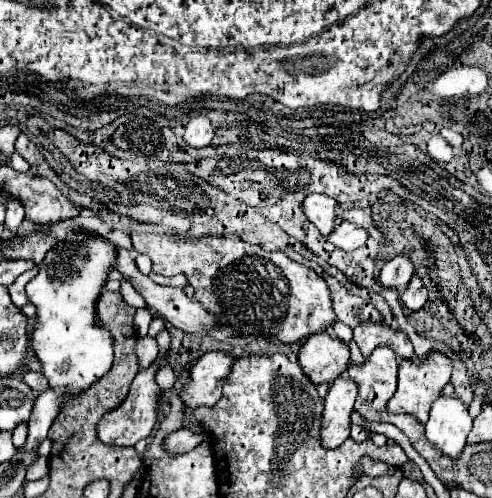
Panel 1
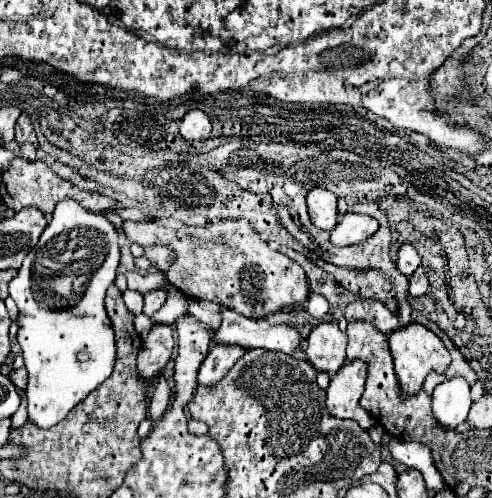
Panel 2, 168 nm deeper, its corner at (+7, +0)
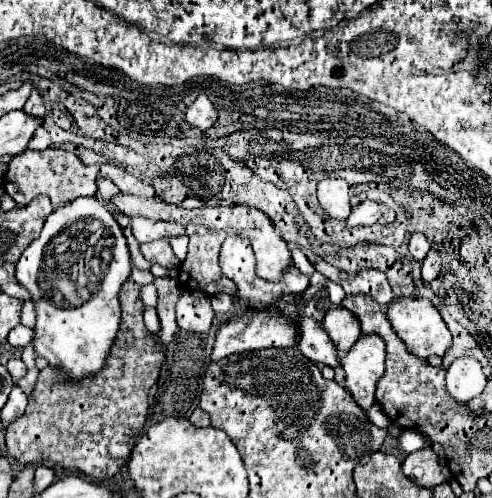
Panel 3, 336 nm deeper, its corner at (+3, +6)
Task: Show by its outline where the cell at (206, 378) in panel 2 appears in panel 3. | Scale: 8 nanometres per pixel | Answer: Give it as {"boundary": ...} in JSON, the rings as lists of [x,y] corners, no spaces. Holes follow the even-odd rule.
{"boundary":[[[230,235],[220,251],[220,267],[226,277],[230,277],[238,285],[238,299],[246,301],[246,311],[234,315],[230,321],[222,323],[216,331],[216,343],[212,351],[212,361],[220,361],[222,357],[228,357],[232,353],[246,353],[266,347],[296,347],[298,343],[298,325],[294,319],[290,319],[284,313],[270,311],[278,297],[290,295],[290,293],[304,293],[310,285],[308,277],[300,273],[296,267],[288,265],[284,271],[284,277],[280,281],[264,281],[254,271],[254,253],[250,247],[250,241],[246,237]]]}

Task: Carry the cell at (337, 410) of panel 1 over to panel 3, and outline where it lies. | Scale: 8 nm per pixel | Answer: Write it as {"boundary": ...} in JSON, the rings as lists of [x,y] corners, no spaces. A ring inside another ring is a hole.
{"boundary":[[[378,333],[362,335],[352,349],[342,357],[342,369],[346,373],[348,389],[354,401],[368,411],[374,405],[374,391],[378,379],[384,375],[386,345]]]}

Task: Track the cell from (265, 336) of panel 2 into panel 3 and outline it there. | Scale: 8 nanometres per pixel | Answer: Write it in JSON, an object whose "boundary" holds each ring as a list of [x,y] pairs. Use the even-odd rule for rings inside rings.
{"boundary":[[[300,317],[300,339],[296,349],[308,357],[314,363],[324,363],[332,369],[340,367],[340,357],[336,353],[336,347],[332,345],[332,339],[324,331],[324,327],[308,317]]]}

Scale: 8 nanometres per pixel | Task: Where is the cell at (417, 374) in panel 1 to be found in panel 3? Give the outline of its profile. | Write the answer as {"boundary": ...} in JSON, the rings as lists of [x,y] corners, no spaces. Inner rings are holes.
{"boundary":[[[398,297],[392,301],[392,305],[388,305],[388,321],[392,323],[396,335],[408,345],[408,349],[420,357],[420,359],[428,359],[430,355],[444,355],[446,349],[452,343],[452,335],[442,319],[442,315],[438,313],[438,309],[434,307],[434,303],[430,299],[416,299],[416,297]]]}

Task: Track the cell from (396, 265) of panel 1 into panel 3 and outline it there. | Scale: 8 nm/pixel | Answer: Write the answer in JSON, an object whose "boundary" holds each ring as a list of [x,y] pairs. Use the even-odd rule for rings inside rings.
{"boundary":[[[412,233],[408,247],[410,247],[412,257],[414,257],[416,261],[422,261],[422,259],[426,257],[426,253],[430,251],[430,241],[428,241],[422,233]]]}

